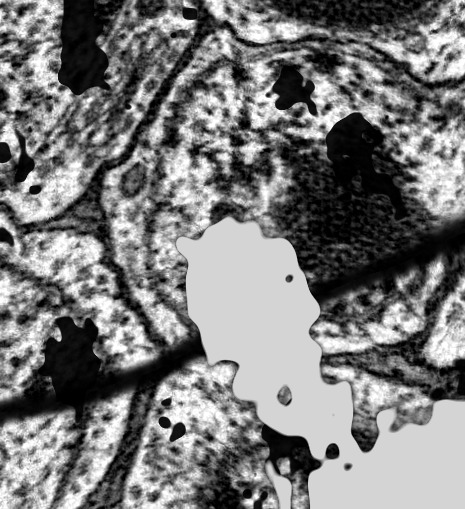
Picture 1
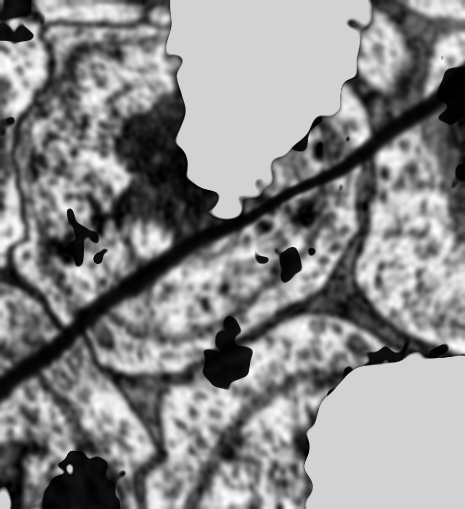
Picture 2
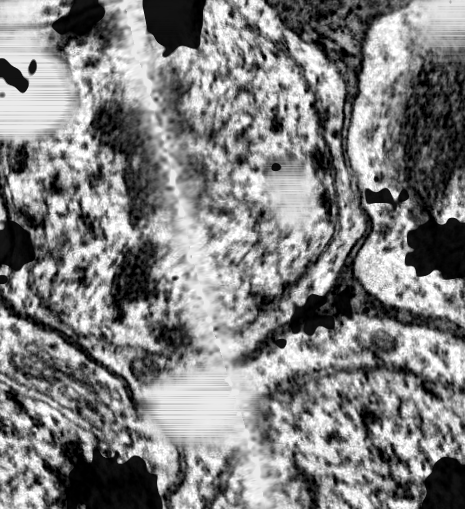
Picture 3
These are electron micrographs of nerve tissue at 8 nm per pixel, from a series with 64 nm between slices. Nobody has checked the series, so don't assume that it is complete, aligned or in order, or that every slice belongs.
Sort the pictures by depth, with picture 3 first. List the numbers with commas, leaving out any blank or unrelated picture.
3, 1, 2

